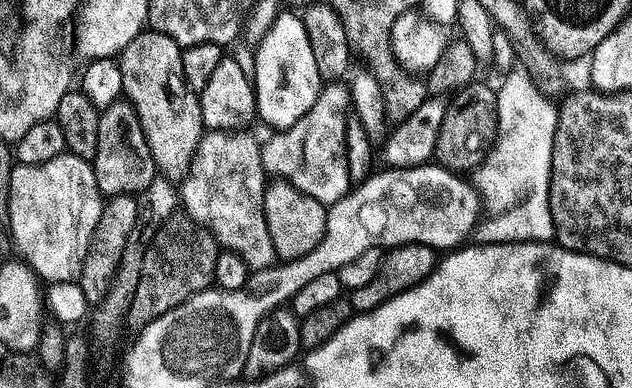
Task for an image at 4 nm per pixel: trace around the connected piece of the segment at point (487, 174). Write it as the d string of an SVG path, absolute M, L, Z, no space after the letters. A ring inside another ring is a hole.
M516 97L516 105L504 109L504 133L494 133L492 150L476 173L474 189L480 195L486 216L479 222L474 234L477 242L485 246L520 246L529 243L548 243L556 236L552 208L550 207L550 183L552 182L552 160L558 113L548 113L553 102L540 105L536 97Z

